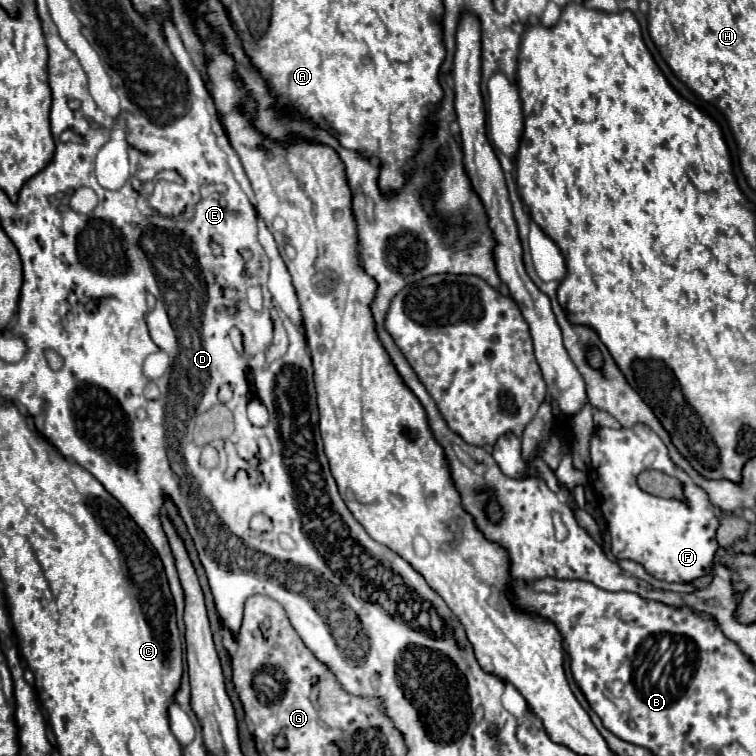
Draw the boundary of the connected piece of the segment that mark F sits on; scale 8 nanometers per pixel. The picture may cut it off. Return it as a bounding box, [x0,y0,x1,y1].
[590,423,720,583]

